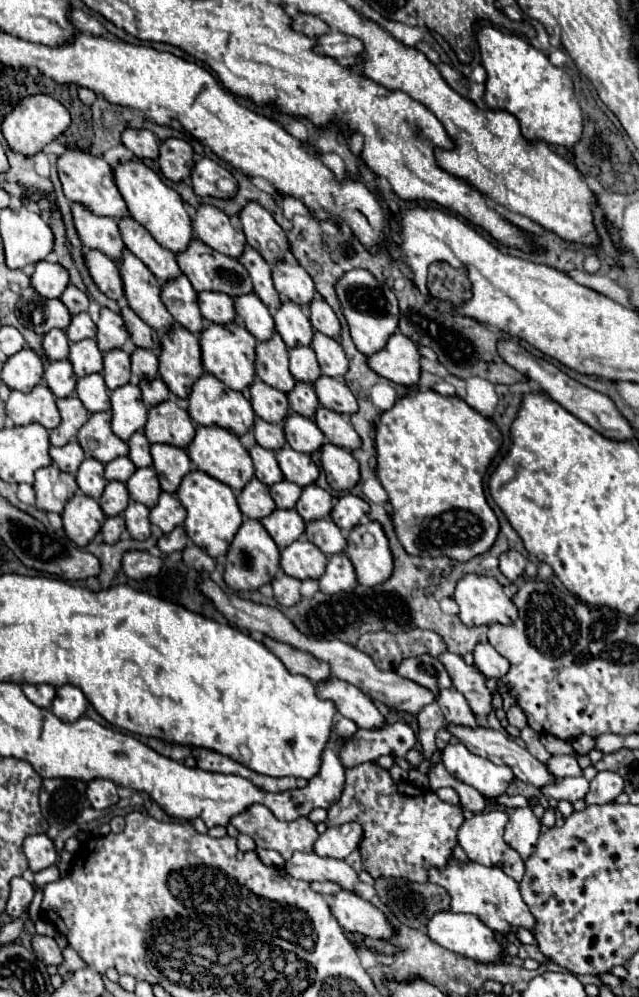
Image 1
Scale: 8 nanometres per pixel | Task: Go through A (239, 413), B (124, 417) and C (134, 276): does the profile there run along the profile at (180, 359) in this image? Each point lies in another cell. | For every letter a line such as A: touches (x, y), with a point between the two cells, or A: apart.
A: touches (192, 384)
B: apart
C: touches (167, 328)

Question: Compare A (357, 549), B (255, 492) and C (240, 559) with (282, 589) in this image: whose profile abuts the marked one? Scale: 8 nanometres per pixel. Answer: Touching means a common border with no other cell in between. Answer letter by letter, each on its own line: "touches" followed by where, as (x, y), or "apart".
A: apart
B: apart
C: touches (274, 577)

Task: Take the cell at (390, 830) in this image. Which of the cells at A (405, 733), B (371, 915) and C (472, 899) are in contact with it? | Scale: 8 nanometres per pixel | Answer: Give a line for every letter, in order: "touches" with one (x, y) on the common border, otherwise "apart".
A: touches (360, 763)
B: apart
C: touches (437, 867)

